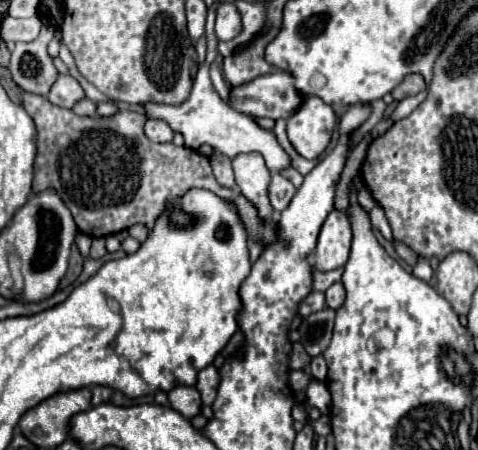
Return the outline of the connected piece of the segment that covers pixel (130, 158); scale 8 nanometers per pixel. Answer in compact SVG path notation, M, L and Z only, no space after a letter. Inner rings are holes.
M23 91L21 105L29 113L29 117L35 123L37 129L37 155L35 155L35 179L33 179L33 193L39 193L41 189L53 187L59 197L65 201L65 205L71 209L77 229L89 237L107 237L113 233L119 233L123 229L129 229L131 225L145 225L149 231L155 227L155 221L167 211L169 201L175 201L183 197L189 189L207 189L213 191L217 197L221 197L227 203L233 203L237 207L239 219L243 227L247 229L249 243L261 243L263 247L273 245L279 239L279 223L277 221L265 221L259 217L257 207L245 199L241 193L235 193L233 189L225 189L217 185L213 177L213 169L209 165L209 157L201 155L195 149L189 147L177 147L173 143L153 143L145 137L143 125L145 117L133 111L121 111L113 117L79 117L71 109L53 105L47 97L33 95L29 91Z

